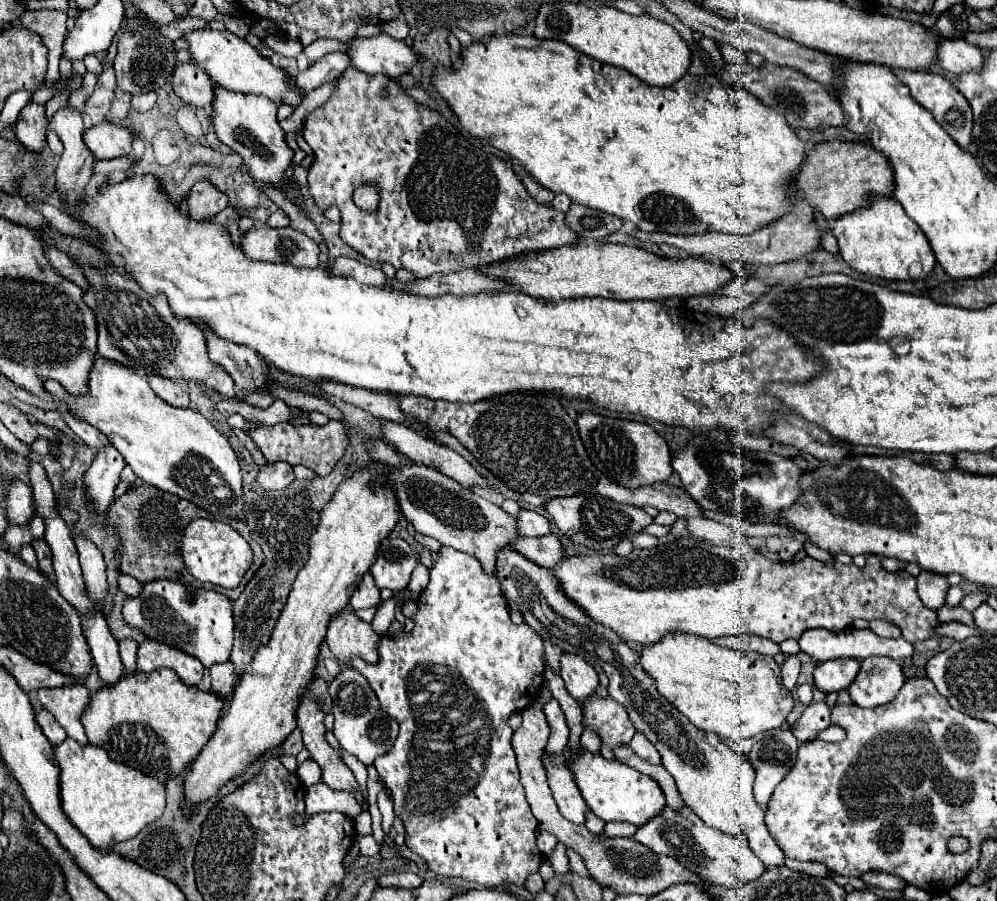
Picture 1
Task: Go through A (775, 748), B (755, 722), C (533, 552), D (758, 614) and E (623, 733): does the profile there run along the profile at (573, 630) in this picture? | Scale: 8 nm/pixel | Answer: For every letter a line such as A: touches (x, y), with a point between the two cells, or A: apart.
A: touches (753, 783)
B: touches (672, 702)
C: touches (529, 558)
D: touches (584, 611)
E: touches (625, 709)

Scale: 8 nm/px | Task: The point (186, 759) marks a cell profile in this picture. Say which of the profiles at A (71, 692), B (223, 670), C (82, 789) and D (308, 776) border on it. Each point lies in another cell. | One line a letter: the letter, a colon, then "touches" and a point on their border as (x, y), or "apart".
A: touches (82, 715)
B: touches (219, 694)
C: touches (126, 764)
D: apart

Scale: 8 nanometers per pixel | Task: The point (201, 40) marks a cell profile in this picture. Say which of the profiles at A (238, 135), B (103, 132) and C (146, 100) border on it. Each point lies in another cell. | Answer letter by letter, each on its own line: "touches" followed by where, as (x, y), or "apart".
A: touches (245, 92)
B: apart
C: apart

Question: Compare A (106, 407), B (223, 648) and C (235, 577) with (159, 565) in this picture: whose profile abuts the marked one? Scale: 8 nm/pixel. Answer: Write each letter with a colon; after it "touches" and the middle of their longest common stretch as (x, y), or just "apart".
A: touches (178, 496)
B: touches (178, 582)
C: touches (182, 558)

